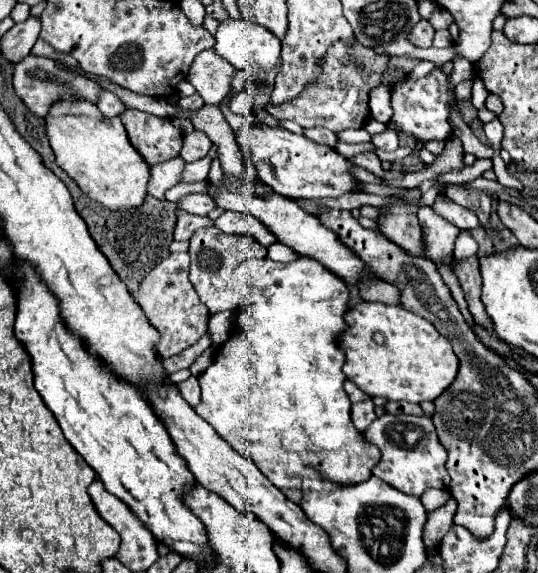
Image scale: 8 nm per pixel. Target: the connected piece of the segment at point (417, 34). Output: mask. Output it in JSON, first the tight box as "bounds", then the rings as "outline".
{"bounds":[410,20,436,48],"outline":[[[420,20],[410,32],[410,42],[420,48],[430,48],[434,34],[436,34],[436,30],[432,28],[432,24],[428,20]]]}

